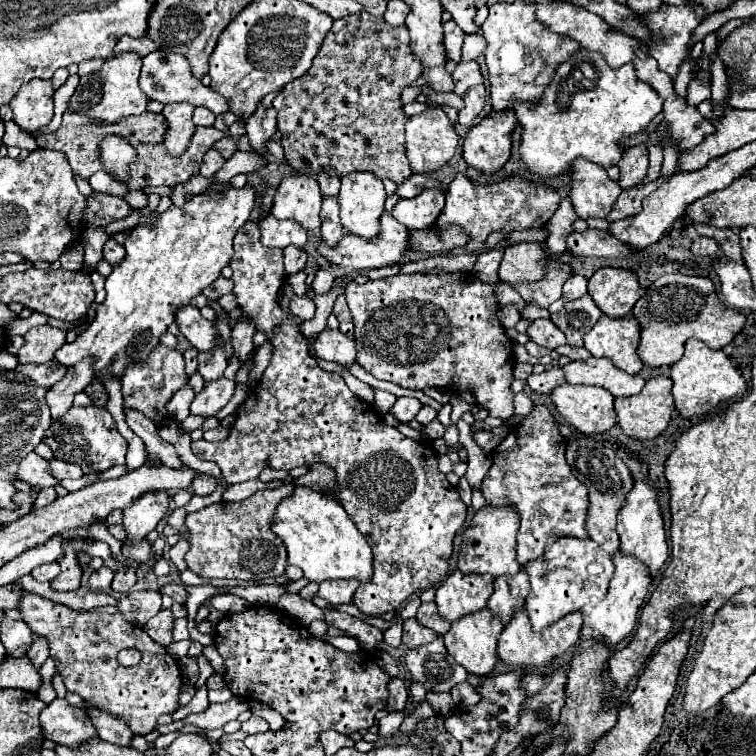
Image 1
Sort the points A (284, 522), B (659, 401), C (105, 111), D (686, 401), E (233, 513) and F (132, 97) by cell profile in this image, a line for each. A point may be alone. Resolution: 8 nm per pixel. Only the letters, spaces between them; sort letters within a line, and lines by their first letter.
A
B
C F
D
E

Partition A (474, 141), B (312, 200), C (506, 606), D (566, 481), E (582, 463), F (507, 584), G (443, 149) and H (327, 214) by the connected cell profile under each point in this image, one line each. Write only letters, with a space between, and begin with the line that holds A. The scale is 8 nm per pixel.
A
B
C F
D
E
G
H

